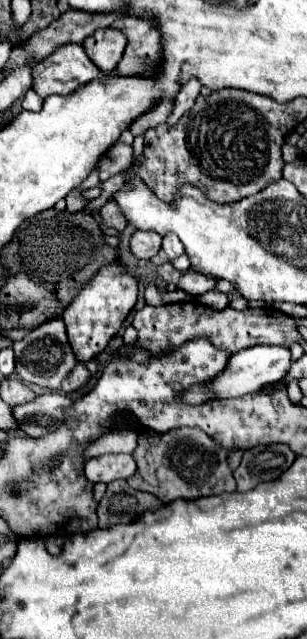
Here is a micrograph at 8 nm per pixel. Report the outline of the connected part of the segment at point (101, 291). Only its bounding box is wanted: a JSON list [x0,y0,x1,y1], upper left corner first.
[62,264,138,362]

